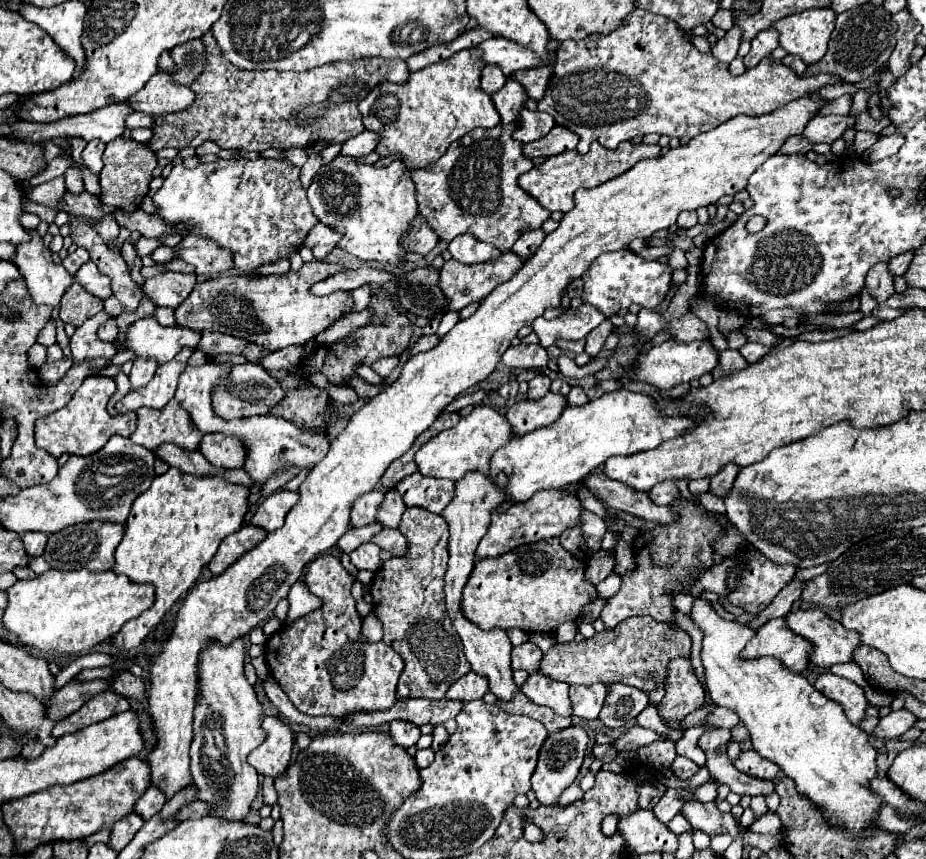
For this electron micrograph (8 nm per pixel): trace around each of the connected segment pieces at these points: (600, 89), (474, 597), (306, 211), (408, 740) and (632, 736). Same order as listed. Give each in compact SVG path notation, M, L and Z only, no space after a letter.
M636 9L624 25L618 27L618 31L610 33L610 35L602 35L602 33L594 33L594 35L588 35L586 39L580 39L580 41L564 41L560 43L558 51L556 51L556 63L554 63L554 75L552 75L552 81L548 85L548 91L544 95L542 101L538 101L538 111L546 111L554 117L556 125L564 125L568 129L572 129L576 135L580 135L580 145L578 145L578 151L586 153L590 143L596 139L600 145L604 145L606 149L616 149L620 143L624 141L630 141L630 139L636 139L636 137L644 137L648 133L658 133L658 135L668 135L668 137L676 137L676 139L682 139L682 137L696 137L708 129L714 129L718 127L720 123L732 119L734 115L764 115L764 113L770 113L790 101L796 101L796 99L802 99L802 97L818 97L820 89L828 87L828 85L838 85L838 83L844 83L840 79L836 79L834 75L816 75L816 77L800 77L796 75L794 69L786 67L782 61L774 61L772 57L766 57L762 59L756 67L752 69L746 69L742 75L732 75L728 71L728 65L720 63L714 55L704 55L704 53L698 53L698 49L686 39L684 31L680 29L678 23L674 23L672 19L664 19L662 15L654 15L654 13L648 13L644 9Z
M558 537L520 545L500 557L478 559L464 587L462 613L482 629L518 627L526 633L554 633L564 621L576 621L580 611L598 599L584 571L586 563L566 551Z
M218 159L214 163L202 163L196 169L176 165L164 179L160 191L152 197L156 207L154 215L172 227L186 225L186 231L180 233L182 237L198 235L216 241L220 247L232 253L236 273L256 275L258 267L296 255L308 231L318 223L318 219L312 213L312 207L308 205L306 189L300 185L298 173L300 167L292 165L290 161L278 159Z
M392 721L390 723L390 737L396 745L408 749L410 745L414 745L418 741L420 729L408 721Z
M630 727L620 737L616 737L612 741L612 745L616 747L616 751L638 751L640 747L660 741L660 739L666 739L666 735L660 735L660 733L644 729L644 727Z

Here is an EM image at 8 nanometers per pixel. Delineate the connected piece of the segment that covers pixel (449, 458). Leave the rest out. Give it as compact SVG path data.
M476 405L476 409L470 415L462 417L456 427L438 433L426 445L422 445L414 461L418 469L422 471L422 475L428 475L428 477L446 477L446 479L458 481L470 471L480 471L482 475L490 477L490 457L500 447L510 443L512 437L514 437L512 425L502 413L498 413L490 405Z

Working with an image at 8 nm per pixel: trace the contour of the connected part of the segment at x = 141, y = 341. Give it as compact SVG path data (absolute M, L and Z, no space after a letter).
M144 317L128 325L124 345L136 357L154 359L158 365L172 361L182 347L196 349L200 333L180 327L162 327L154 317Z

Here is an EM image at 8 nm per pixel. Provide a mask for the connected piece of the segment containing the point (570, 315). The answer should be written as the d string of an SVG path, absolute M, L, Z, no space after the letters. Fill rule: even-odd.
M584 303L578 309L564 311L562 315L558 315L558 317L554 317L550 321L540 317L540 319L536 319L536 323L532 323L532 329L540 337L542 347L550 347L558 339L566 339L566 341L584 339L604 319L606 317L600 311L596 311L594 307L588 307Z

